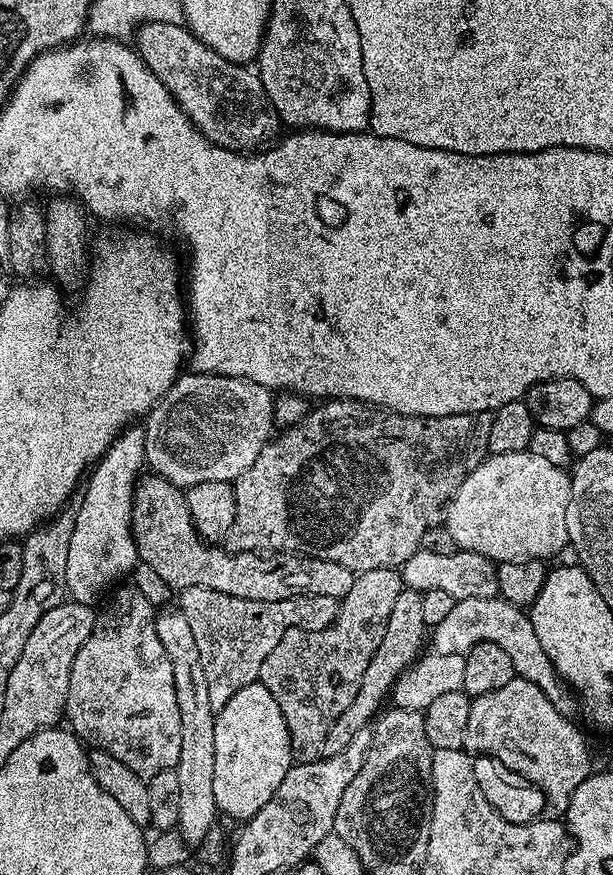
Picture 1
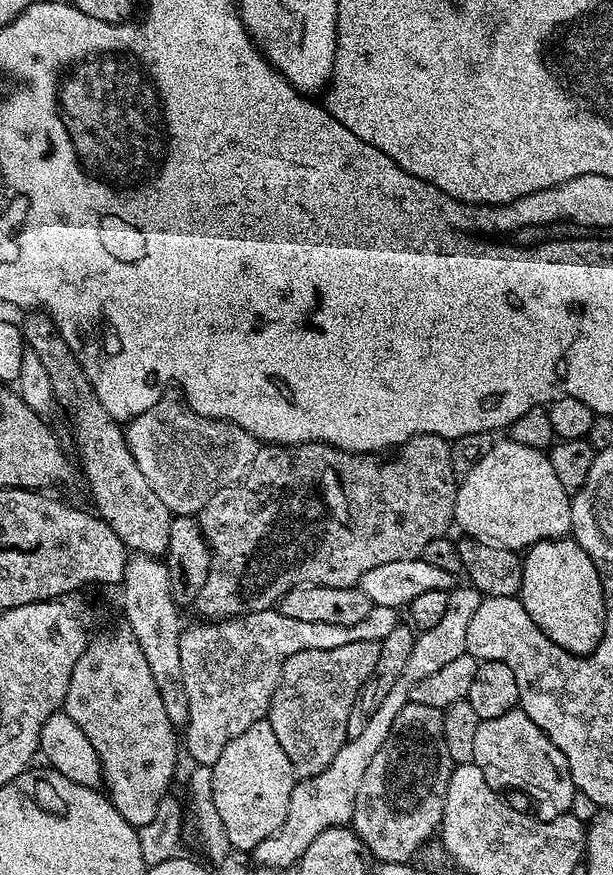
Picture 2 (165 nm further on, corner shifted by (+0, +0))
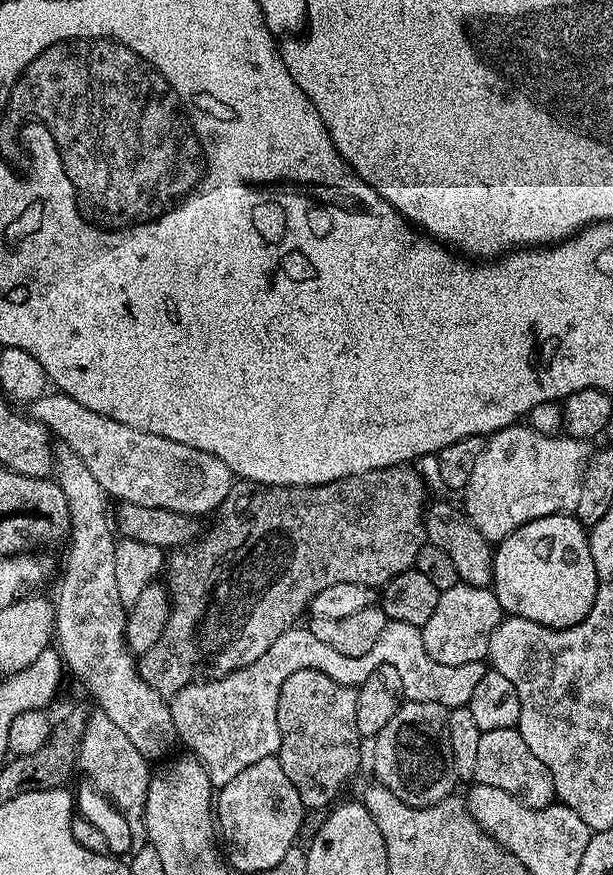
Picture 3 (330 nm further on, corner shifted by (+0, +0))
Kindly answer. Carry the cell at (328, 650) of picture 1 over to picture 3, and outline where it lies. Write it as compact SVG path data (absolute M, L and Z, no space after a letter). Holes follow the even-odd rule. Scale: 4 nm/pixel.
M303 668L290 674L290 678L286 678L278 694L278 730L280 731L278 759L282 770L286 770L286 778L294 782L298 798L302 798L305 809L324 807L327 809L337 799L335 796L339 794L340 787L360 768L362 737L358 730L356 693L355 687L334 682L326 674L313 668Z

